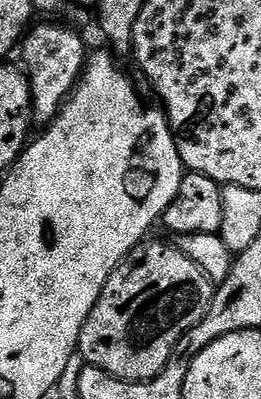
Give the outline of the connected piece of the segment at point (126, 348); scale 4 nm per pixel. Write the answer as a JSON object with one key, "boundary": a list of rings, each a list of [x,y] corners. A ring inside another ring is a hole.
{"boundary":[[[144,240],[140,242],[139,245],[132,250],[131,255],[115,269],[113,276],[109,276],[109,280],[105,284],[105,288],[101,292],[97,304],[93,304],[93,312],[89,312],[89,316],[81,328],[81,336],[79,337],[77,353],[84,358],[86,365],[92,366],[93,368],[101,368],[101,372],[109,372],[111,378],[125,380],[126,382],[152,382],[155,377],[161,373],[165,368],[165,364],[169,364],[169,360],[174,356],[181,336],[185,336],[185,332],[189,332],[189,328],[201,324],[201,320],[205,320],[205,316],[213,304],[213,296],[217,289],[216,283],[211,282],[205,276],[205,272],[201,272],[201,268],[197,268],[197,264],[193,264],[193,260],[189,260],[189,256],[185,256],[185,252],[181,252],[178,245],[171,243],[170,246],[167,242],[151,241],[152,240]]]}

